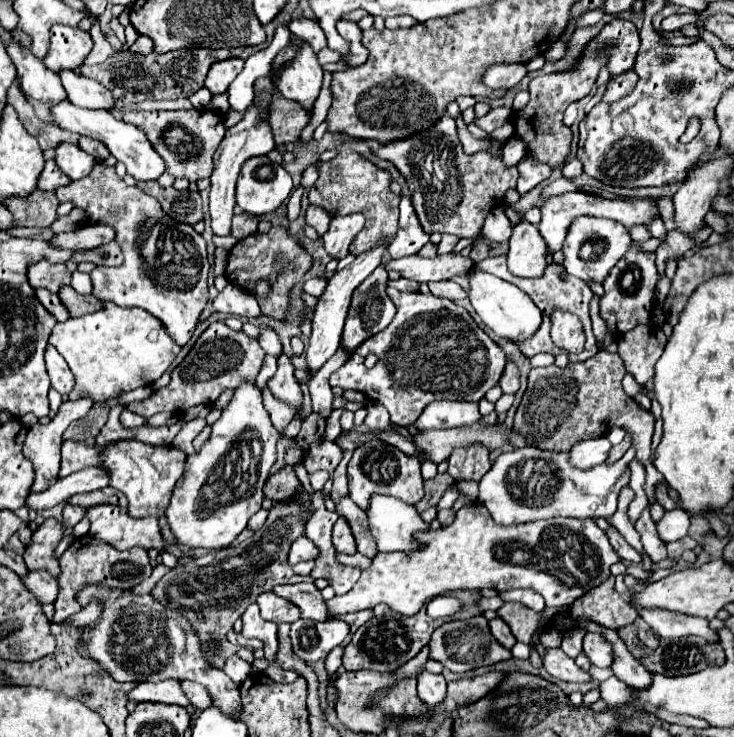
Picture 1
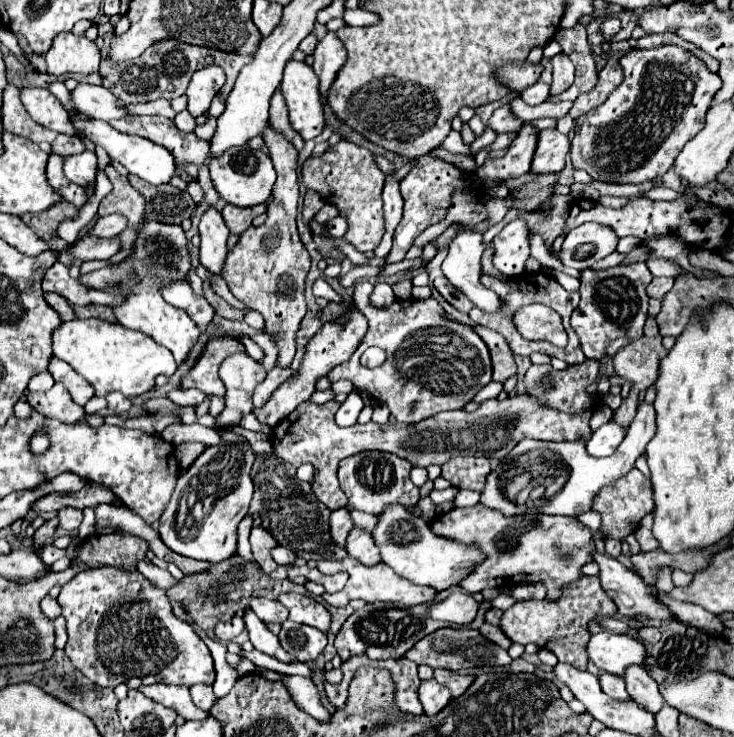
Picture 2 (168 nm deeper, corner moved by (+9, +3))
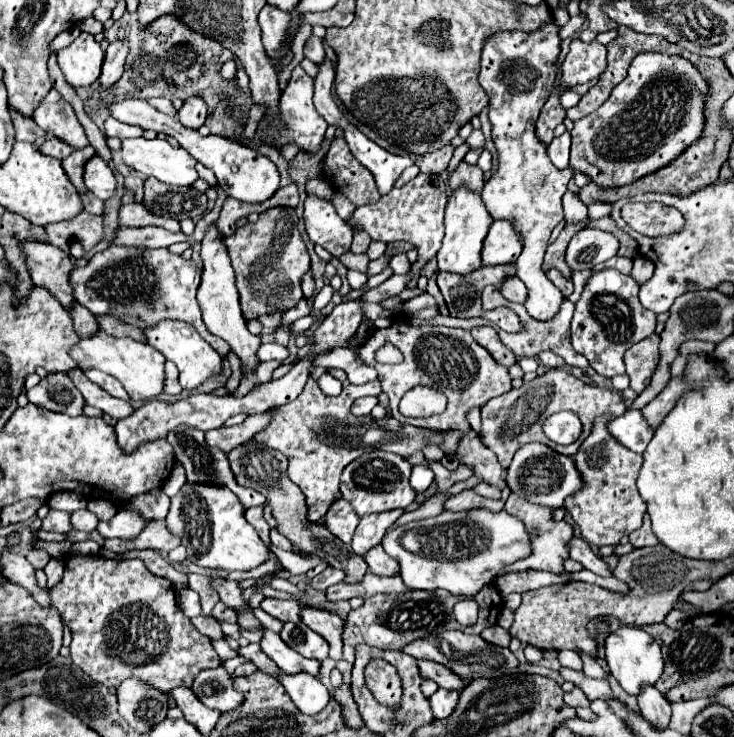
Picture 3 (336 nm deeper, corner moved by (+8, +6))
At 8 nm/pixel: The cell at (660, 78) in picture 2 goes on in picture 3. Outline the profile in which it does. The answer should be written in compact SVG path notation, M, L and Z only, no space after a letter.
M659 52L639 54L631 62L627 78L613 90L609 100L597 112L575 122L571 130L569 166L589 176L591 182L603 188L619 188L651 172L657 172L659 168L675 160L687 146L699 140L705 126L703 122L705 100L707 100L707 82L695 70L695 66L689 64L685 58L659 54Z

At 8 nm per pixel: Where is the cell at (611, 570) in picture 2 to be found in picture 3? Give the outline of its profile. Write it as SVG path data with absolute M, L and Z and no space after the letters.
M571 538L571 544L567 544L569 558L579 562L583 568L599 574L599 576L611 576L609 566L589 548L589 544L583 538Z

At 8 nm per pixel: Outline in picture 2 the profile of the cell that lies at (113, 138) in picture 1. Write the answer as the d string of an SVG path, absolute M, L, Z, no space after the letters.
M74 113L70 117L70 123L74 125L76 131L84 133L84 137L88 141L92 141L94 145L106 149L106 153L110 155L112 161L120 161L132 175L138 175L146 183L162 185L162 183L168 183L176 175L176 171L174 171L174 157L170 155L170 151L166 151L164 147L160 147L160 145L156 145L152 141L146 141L146 139L142 139L138 135L120 133L110 123L100 121L100 119L90 119L90 117L82 115L82 113Z

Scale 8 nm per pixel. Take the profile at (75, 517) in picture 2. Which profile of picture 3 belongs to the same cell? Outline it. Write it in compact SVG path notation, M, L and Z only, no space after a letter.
M77 510L71 514L71 522L75 530L83 530L83 532L93 532L99 524L99 520L93 516L93 512L87 510Z

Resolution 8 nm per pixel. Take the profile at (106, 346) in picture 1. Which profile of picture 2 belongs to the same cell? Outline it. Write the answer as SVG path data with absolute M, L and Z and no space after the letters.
M104 319L64 321L62 327L54 331L52 349L56 357L66 361L94 387L96 397L108 397L114 391L126 397L142 395L154 389L154 379L158 375L170 377L178 367L170 351L148 339L148 335L142 335L142 331L130 331L120 323Z

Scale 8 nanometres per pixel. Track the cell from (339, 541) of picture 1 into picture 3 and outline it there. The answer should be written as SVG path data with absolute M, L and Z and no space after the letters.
M339 498L335 504L331 504L323 522L331 530L333 536L337 536L341 542L349 544L357 524L359 524L359 516L353 512L353 508L351 508L351 504L347 504L347 500Z

